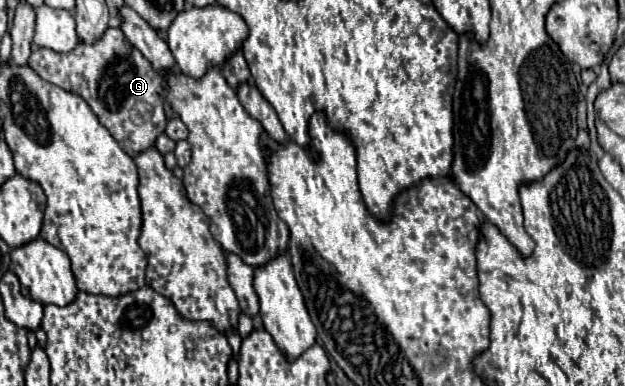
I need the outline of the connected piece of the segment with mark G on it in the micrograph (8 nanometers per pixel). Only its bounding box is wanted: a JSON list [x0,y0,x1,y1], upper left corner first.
[29,28,165,156]

